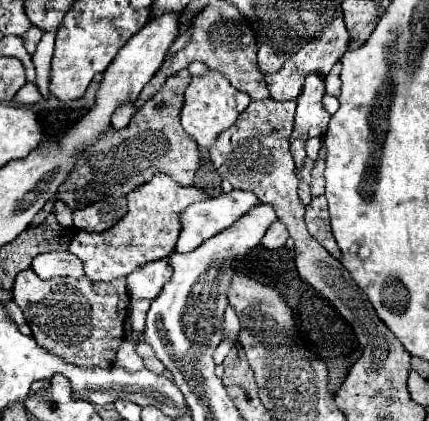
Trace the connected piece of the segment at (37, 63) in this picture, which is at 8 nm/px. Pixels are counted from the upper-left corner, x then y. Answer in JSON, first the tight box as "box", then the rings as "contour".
{"box":[32,33,56,95],"contour":[[[43,33],[32,62],[36,70],[36,84],[42,95],[49,95],[49,74],[51,71],[51,59],[54,51],[56,33]]]}

